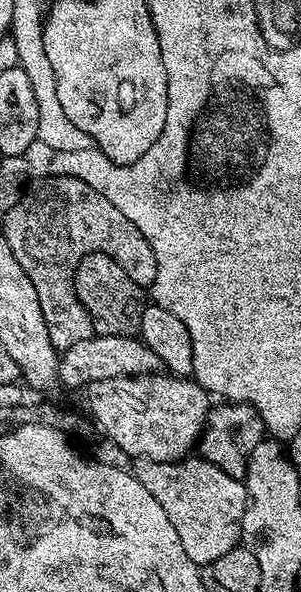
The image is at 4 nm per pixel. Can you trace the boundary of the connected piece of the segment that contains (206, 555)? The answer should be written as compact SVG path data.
M189 456L172 463L136 458L133 464L132 471L137 480L168 514L188 558L194 564L203 568L241 543L241 522L249 503L242 480L225 474L201 456Z

